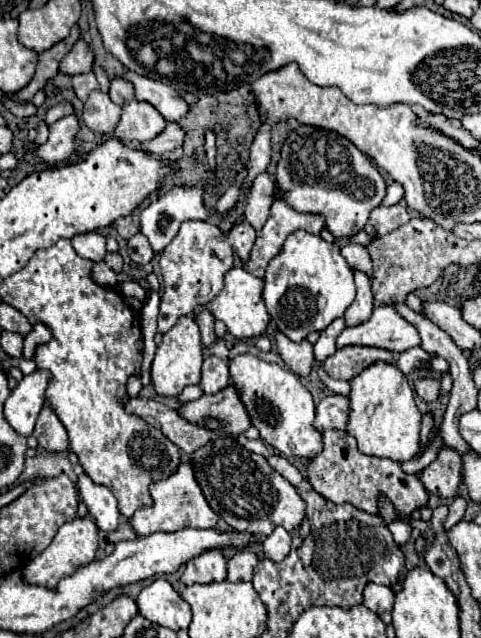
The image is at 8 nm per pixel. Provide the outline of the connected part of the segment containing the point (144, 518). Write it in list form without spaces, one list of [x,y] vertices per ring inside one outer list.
[[[183,459],[179,467],[161,481],[155,481],[149,485],[149,493],[153,499],[153,505],[139,507],[133,517],[129,519],[129,525],[139,537],[147,537],[157,531],[179,531],[185,527],[197,527],[197,529],[211,529],[217,525],[217,513],[209,507],[193,471],[193,463],[189,459]]]

